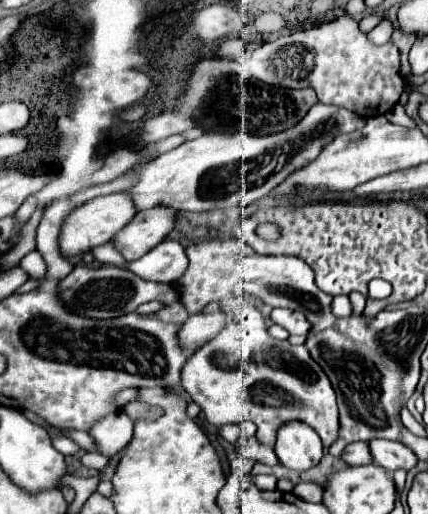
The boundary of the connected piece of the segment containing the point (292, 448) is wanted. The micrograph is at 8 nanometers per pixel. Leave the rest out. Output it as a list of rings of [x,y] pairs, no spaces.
[[[286,421],[276,433],[274,453],[288,469],[306,471],[320,461],[322,441],[306,423]]]

